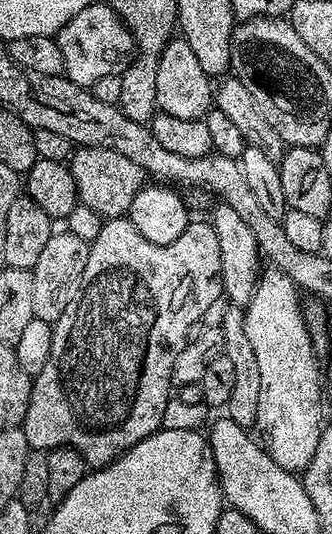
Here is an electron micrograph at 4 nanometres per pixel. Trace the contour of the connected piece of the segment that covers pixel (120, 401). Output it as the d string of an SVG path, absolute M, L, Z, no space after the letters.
M115 217L103 224L102 230L90 242L90 254L88 255L88 267L82 272L81 285L77 297L74 298L69 309L60 315L60 319L53 322L52 347L48 363L44 363L44 371L33 378L30 386L30 402L26 418L23 419L20 428L28 439L31 450L49 451L52 449L75 449L86 461L87 466L101 467L110 465L118 457L123 457L128 450L136 447L144 439L148 439L153 433L163 428L165 405L172 398L172 367L176 367L176 355L184 351L187 346L187 330L193 322L207 316L206 312L214 305L217 297L221 298L222 272L220 271L220 243L216 243L216 231L205 220L191 220L190 226L176 239L167 245L148 243L140 231L126 217Z

